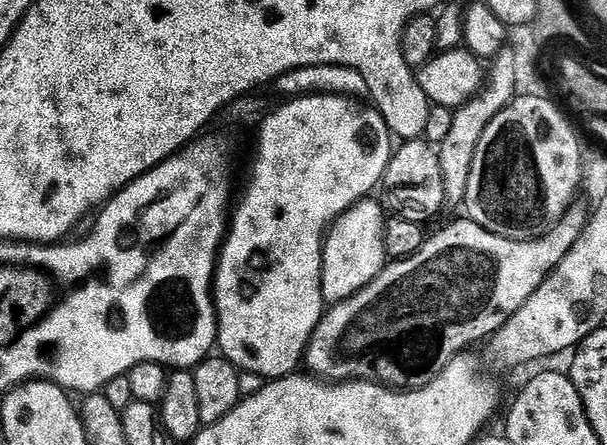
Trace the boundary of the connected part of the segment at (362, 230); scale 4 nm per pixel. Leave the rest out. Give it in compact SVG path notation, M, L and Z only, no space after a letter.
M361 200L354 203L332 223L322 243L322 273L320 285L322 287L323 303L333 304L351 298L355 292L362 290L379 274L382 267L387 265L388 255L384 248L382 231L384 229L384 210L377 201Z

